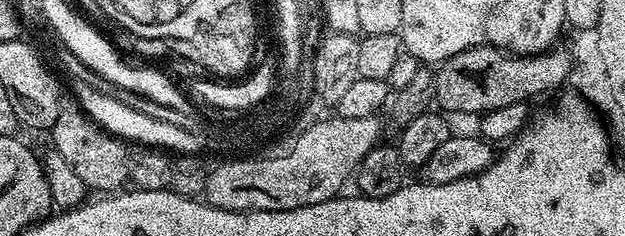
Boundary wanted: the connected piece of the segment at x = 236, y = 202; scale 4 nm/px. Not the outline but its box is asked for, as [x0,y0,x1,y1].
[208,115,381,211]

